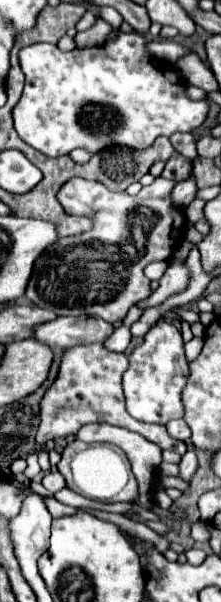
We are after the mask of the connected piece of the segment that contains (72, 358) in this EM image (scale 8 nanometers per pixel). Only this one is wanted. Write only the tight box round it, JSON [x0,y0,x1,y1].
[37,344,187,454]

